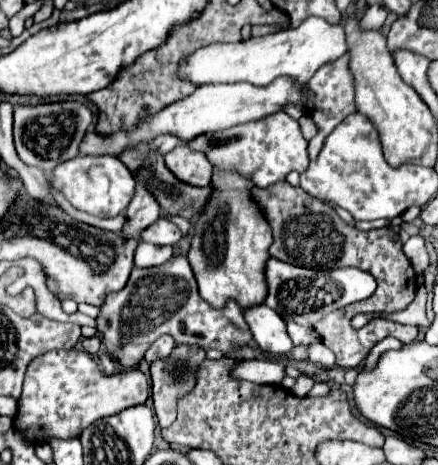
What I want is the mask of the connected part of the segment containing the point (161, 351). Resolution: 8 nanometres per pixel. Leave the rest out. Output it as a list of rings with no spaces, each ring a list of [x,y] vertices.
[[[162,335],[158,341],[154,341],[152,345],[150,345],[150,349],[146,351],[146,361],[152,361],[152,359],[156,359],[156,357],[166,357],[166,355],[170,355],[170,351],[174,349],[174,337],[170,337],[170,335]]]

